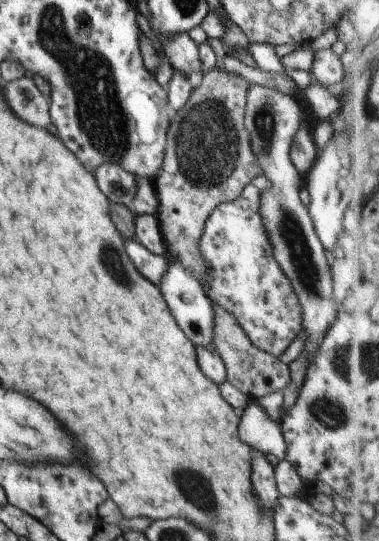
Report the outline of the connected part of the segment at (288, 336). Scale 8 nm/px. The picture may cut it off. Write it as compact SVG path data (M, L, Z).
M250 183L236 200L222 202L208 216L200 240L200 252L208 266L203 289L212 302L238 320L254 346L279 357L302 331L302 306L292 290L292 282L276 262L264 230L260 216L262 191Z

